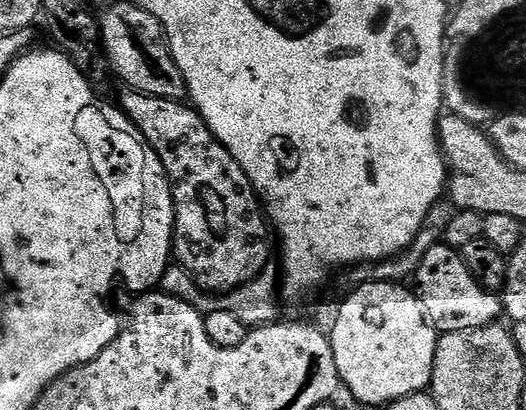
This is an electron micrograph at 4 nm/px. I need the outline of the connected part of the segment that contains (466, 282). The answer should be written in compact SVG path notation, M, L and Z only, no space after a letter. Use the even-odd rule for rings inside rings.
M437 243L425 253L414 274L420 306L441 334L466 331L493 324L501 316L502 301L497 294L486 291L472 278L459 252L449 245ZM420 288L420 289L419 289Z

